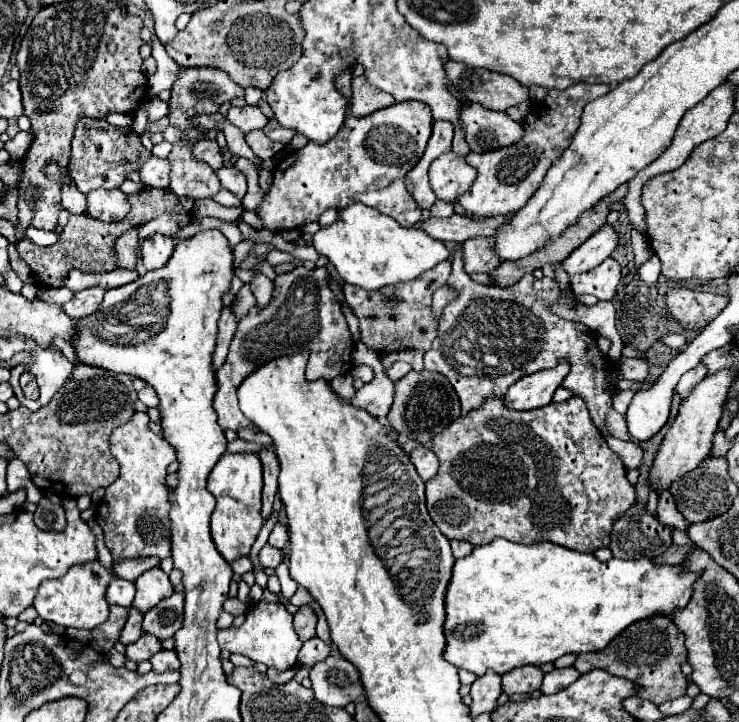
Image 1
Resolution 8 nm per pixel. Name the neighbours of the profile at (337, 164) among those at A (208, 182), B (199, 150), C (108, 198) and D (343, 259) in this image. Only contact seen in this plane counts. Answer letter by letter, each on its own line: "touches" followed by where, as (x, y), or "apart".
A: apart
B: apart
C: apart
D: touches (380, 213)

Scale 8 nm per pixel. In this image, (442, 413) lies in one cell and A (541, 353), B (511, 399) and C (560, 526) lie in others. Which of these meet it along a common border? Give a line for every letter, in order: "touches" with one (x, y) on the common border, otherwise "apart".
A: touches (450, 385)
B: apart
C: touches (443, 429)

